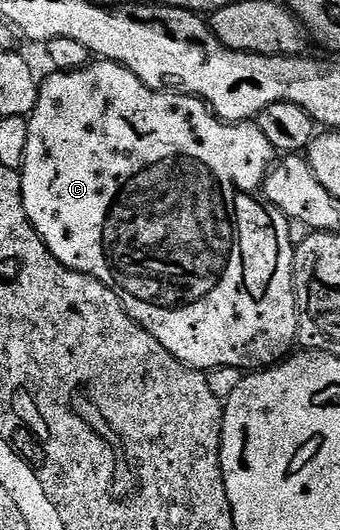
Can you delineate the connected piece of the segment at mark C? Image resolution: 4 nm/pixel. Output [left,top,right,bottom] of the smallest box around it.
[20,59,298,371]

